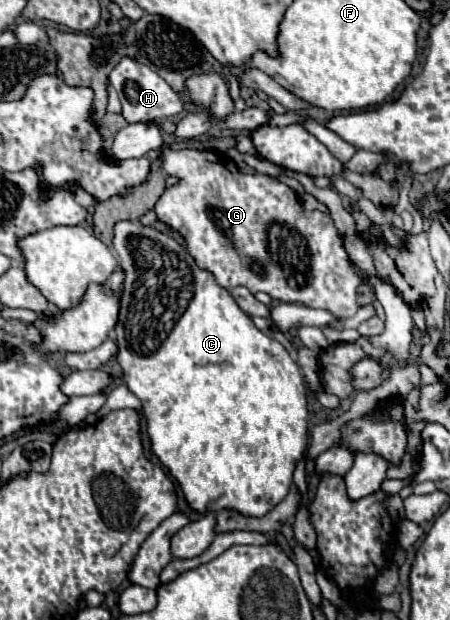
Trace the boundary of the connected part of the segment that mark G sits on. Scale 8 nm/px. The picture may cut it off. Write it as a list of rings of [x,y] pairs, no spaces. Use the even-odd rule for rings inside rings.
[[[164,149],[162,155],[164,173],[176,177],[178,183],[166,187],[156,201],[154,211],[158,221],[186,239],[190,255],[200,269],[210,269],[216,275],[216,281],[226,289],[242,285],[252,293],[264,291],[276,301],[302,303],[314,309],[330,309],[338,317],[354,317],[358,307],[356,289],[362,285],[362,277],[352,267],[330,213],[310,211],[308,215],[300,197],[286,183],[258,173],[240,173],[236,163],[226,159],[226,155],[198,149]],[[272,221],[286,223],[308,243],[308,281],[302,287],[288,285],[288,277],[294,273],[292,269],[270,263],[266,237]]]

